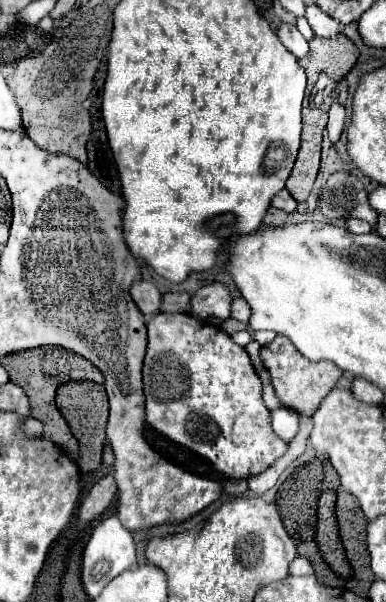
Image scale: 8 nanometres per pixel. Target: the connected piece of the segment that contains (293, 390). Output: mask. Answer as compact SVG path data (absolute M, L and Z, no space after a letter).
M277 336L271 344L263 346L261 358L263 358L265 368L271 374L271 382L273 382L273 388L275 388L279 400L285 406L289 406L289 408L293 408L305 416L311 416L317 410L321 400L333 390L335 382L341 378L341 370L337 370L337 366L333 366L333 362L325 362L325 360L311 362L311 360L307 360L293 346L293 342L289 342L289 338L285 338L285 336Z

